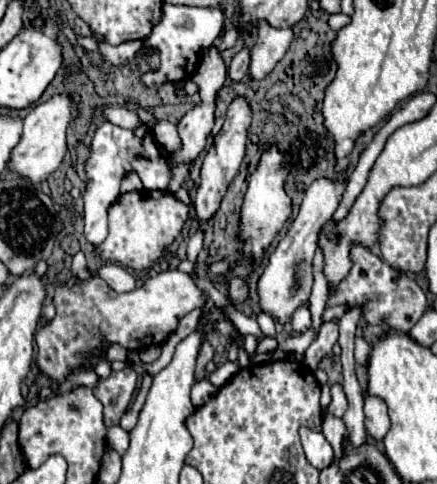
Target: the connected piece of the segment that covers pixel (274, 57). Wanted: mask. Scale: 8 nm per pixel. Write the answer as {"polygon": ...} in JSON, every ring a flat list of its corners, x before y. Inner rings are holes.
{"polygon":[[265,20,257,24,257,42,251,48,251,76,255,80,265,78,275,64,285,56,293,38,291,28,273,28]]}

